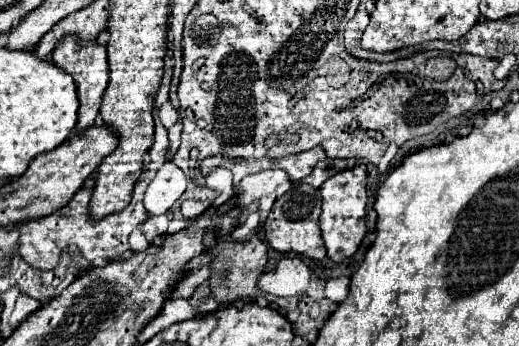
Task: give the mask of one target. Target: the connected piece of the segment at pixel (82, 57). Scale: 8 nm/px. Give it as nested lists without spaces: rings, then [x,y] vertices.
[[[66,35],[58,47],[52,53],[54,63],[68,71],[74,81],[78,83],[78,99],[80,99],[80,111],[78,111],[78,131],[88,129],[90,125],[96,123],[96,117],[100,113],[102,105],[102,95],[104,89],[108,87],[108,61],[106,61],[106,45],[100,45],[96,41],[82,41],[76,35]]]

